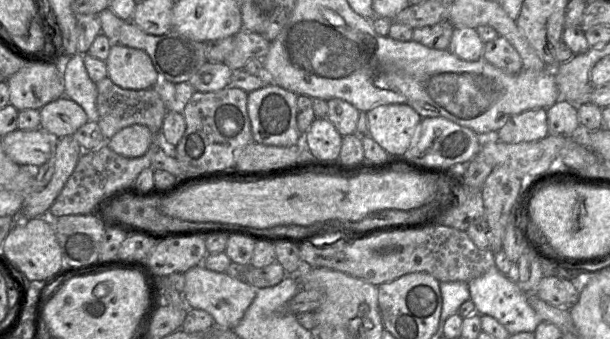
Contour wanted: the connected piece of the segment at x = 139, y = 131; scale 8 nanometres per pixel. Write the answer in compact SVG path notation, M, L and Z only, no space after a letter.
M138 124L121 129L106 141L112 151L128 158L143 156L151 143L153 143L151 131L146 126Z

